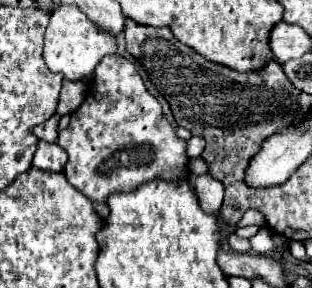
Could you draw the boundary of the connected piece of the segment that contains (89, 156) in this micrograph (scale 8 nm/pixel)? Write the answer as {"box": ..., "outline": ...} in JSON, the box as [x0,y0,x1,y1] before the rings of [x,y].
{"box":[57,55,189,203],"outline":[[[107,55],[95,67],[95,81],[77,111],[71,113],[71,123],[59,133],[57,145],[67,151],[69,161],[65,165],[67,181],[93,203],[107,203],[113,193],[129,193],[153,179],[175,181],[189,177],[187,141],[179,139],[169,121],[163,117],[161,103],[147,91],[135,65],[123,55]]]}

